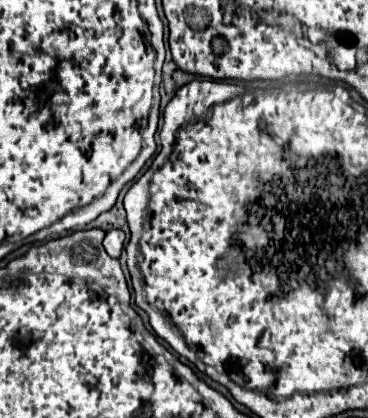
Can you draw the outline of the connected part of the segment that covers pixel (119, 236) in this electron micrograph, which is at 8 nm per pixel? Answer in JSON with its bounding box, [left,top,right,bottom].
[104,228,126,258]

